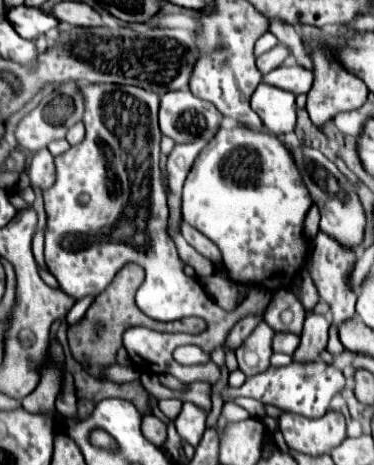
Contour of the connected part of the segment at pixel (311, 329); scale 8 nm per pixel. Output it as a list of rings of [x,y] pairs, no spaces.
[[[307,314],[303,334],[301,334],[301,344],[293,352],[293,362],[317,362],[319,354],[327,346],[327,332],[329,332],[329,320],[323,314]]]

